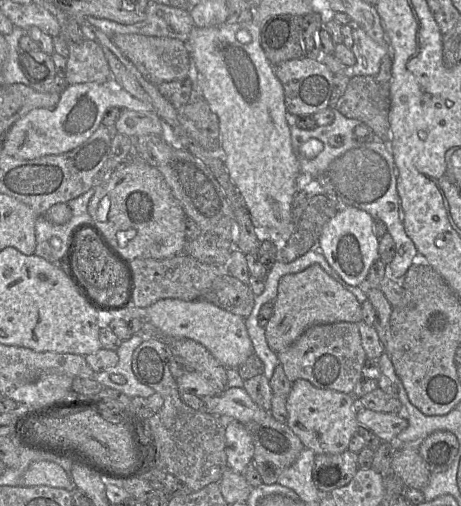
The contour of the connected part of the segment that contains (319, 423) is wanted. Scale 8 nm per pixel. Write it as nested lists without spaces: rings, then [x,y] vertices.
[[[298,379],[292,383],[291,391],[286,397],[286,424],[301,440],[304,448],[309,448],[316,454],[342,453],[348,449],[352,436],[359,428],[354,399],[351,394],[316,388],[307,380]]]

